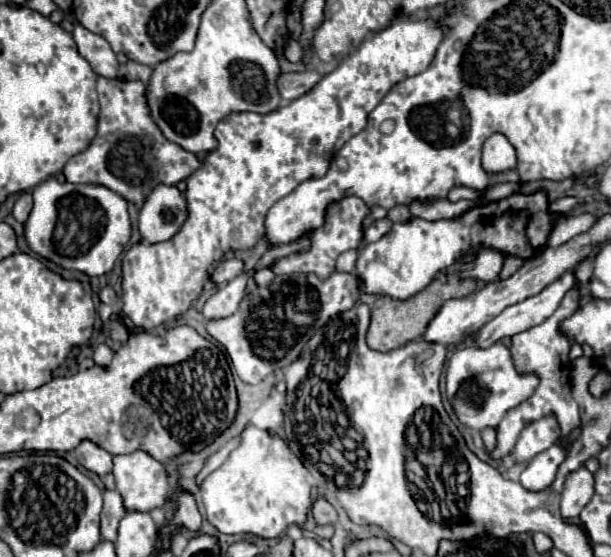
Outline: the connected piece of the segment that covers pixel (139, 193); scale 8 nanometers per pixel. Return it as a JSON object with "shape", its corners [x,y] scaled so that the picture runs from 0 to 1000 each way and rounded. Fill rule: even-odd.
{"shape":[[[160,138],[157,163],[160,163],[160,178],[164,178],[164,206],[160,206],[157,246],[147,253],[147,260],[144,260],[141,271],[124,275],[121,282],[111,285],[111,293],[108,293],[108,325],[111,329],[160,329],[160,332],[170,332],[170,336],[190,343],[193,350],[200,350],[206,361],[219,364],[223,375],[232,375],[239,354],[249,346],[249,339],[255,332],[262,332],[262,329],[268,329],[268,332],[291,332],[295,325],[304,325],[304,318],[327,300],[327,285],[321,278],[314,278],[314,275],[301,271],[298,264],[282,260],[275,250],[268,250],[265,239],[262,239],[262,232],[255,228],[255,221],[245,214],[242,156],[239,156],[239,149],[232,149],[232,145],[200,145],[200,142]],[[236,250],[242,250],[242,257],[249,264],[249,275],[245,275],[245,268],[242,268],[242,275],[236,275],[236,264],[239,264]],[[226,260],[232,264],[229,275],[226,271],[209,275],[209,268],[226,268]]]}

